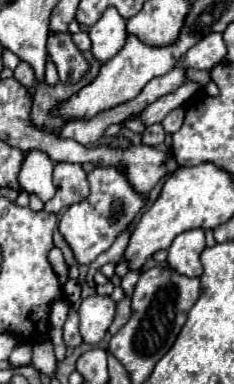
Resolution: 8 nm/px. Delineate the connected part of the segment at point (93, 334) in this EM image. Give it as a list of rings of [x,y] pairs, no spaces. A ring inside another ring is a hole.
[[[92,294],[82,300],[78,312],[80,312],[80,334],[86,344],[94,346],[106,336],[108,326],[114,320],[116,302],[110,296]]]

